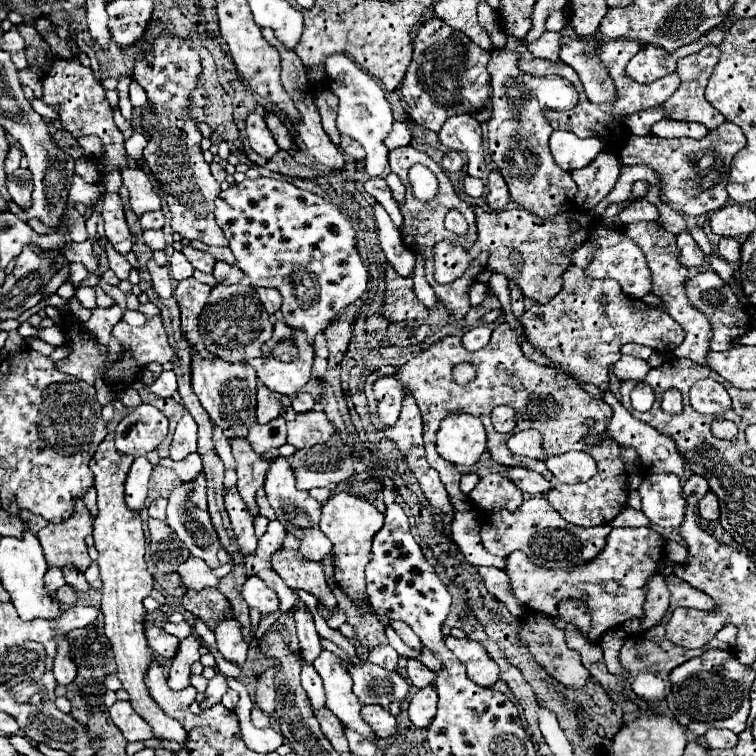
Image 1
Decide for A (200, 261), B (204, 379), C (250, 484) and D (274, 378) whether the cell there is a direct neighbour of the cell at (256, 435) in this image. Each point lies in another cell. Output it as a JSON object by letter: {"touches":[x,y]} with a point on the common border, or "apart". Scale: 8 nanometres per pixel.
{"A":"apart","B":{"touches":[249,429]},"C":{"touches":[251,446]},"D":"apart"}

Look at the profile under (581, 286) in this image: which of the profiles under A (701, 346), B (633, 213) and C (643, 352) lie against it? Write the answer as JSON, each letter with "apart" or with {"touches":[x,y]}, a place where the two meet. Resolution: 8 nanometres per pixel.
{"A":{"touches":[679,324]},"B":"apart","C":{"touches":[640,344]}}

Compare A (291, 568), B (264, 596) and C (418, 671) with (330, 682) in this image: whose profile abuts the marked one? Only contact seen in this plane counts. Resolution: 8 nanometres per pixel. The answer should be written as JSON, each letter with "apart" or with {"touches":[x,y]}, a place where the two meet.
{"A":"apart","B":"apart","C":"apart"}

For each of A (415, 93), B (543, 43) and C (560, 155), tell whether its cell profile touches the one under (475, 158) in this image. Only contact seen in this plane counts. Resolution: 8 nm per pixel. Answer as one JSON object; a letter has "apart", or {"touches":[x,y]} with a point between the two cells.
{"A":{"touches":[452,116]},"B":"apart","C":"apart"}

